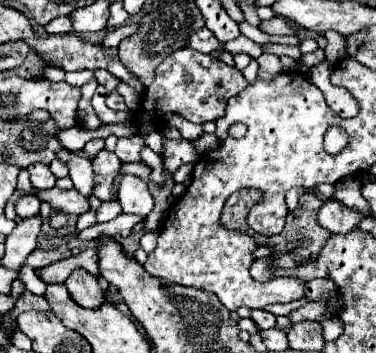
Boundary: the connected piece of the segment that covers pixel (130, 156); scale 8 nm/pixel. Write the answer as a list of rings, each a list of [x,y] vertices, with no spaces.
[[[138,131],[138,134],[134,134],[134,136],[118,138],[118,146],[116,146],[114,154],[118,156],[122,164],[142,162],[140,152],[144,146],[146,146],[144,136],[142,136],[142,132]]]

